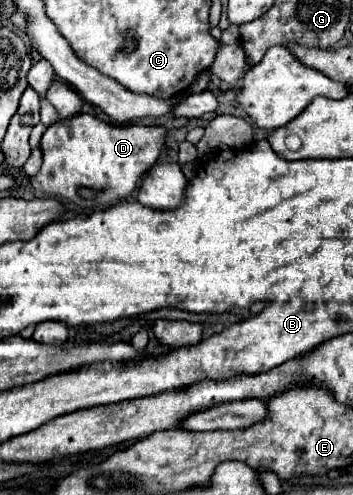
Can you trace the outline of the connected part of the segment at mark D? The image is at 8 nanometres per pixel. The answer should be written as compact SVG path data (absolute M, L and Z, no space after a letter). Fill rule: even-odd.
M75 114L51 124L41 138L43 164L31 186L47 196L65 198L83 208L109 208L125 200L153 166L153 126L115 126L91 114ZM79 186L101 190L95 200L77 196Z

